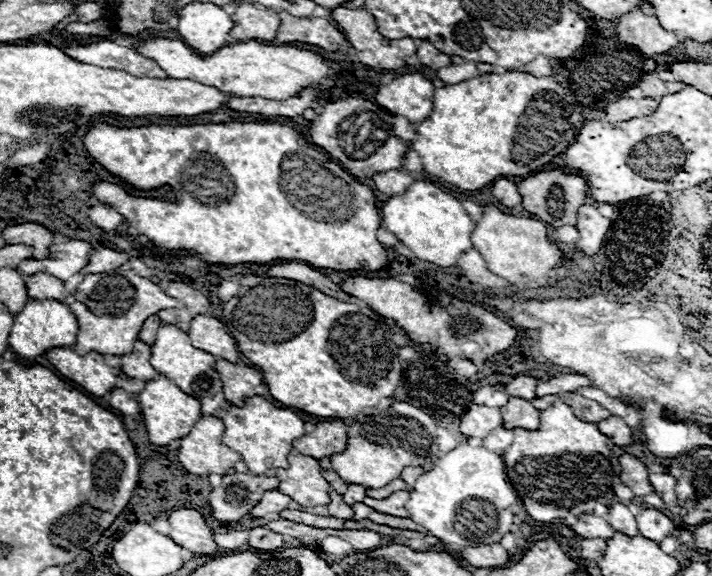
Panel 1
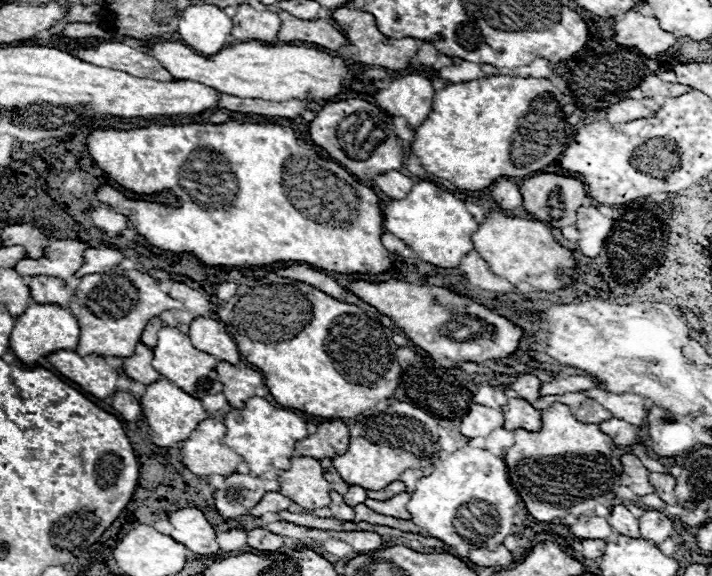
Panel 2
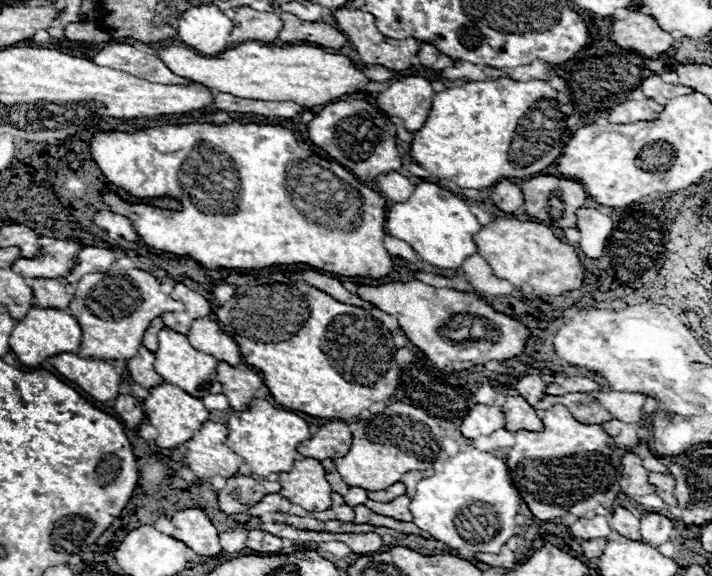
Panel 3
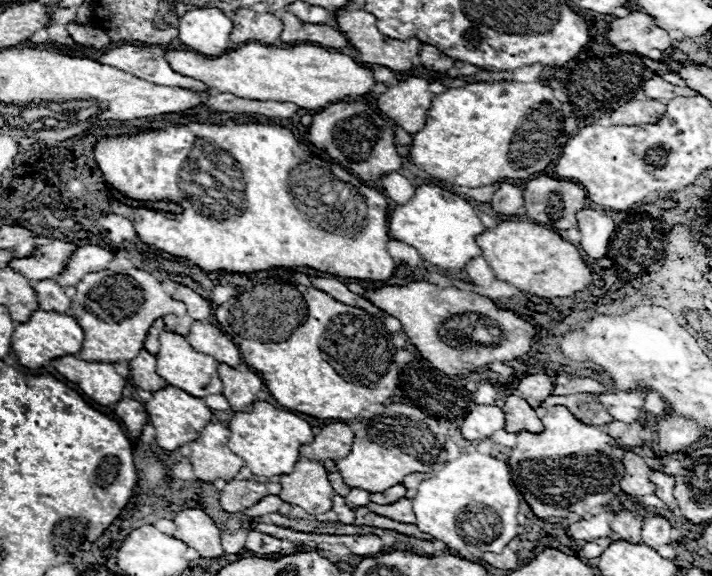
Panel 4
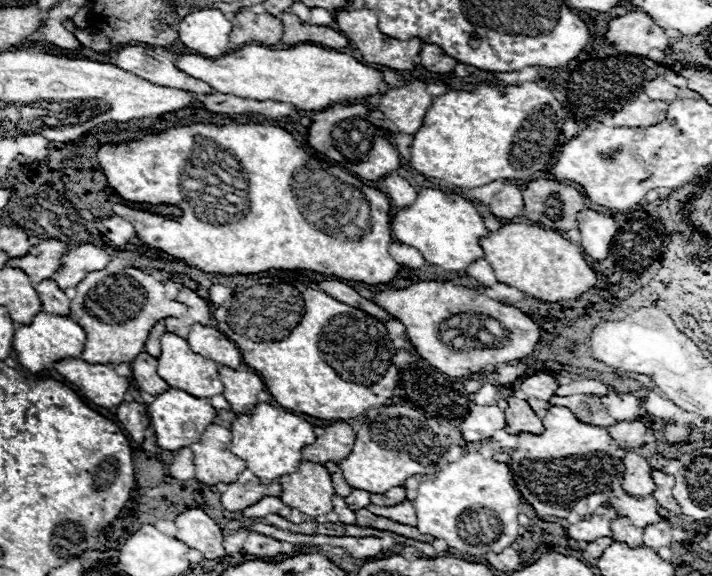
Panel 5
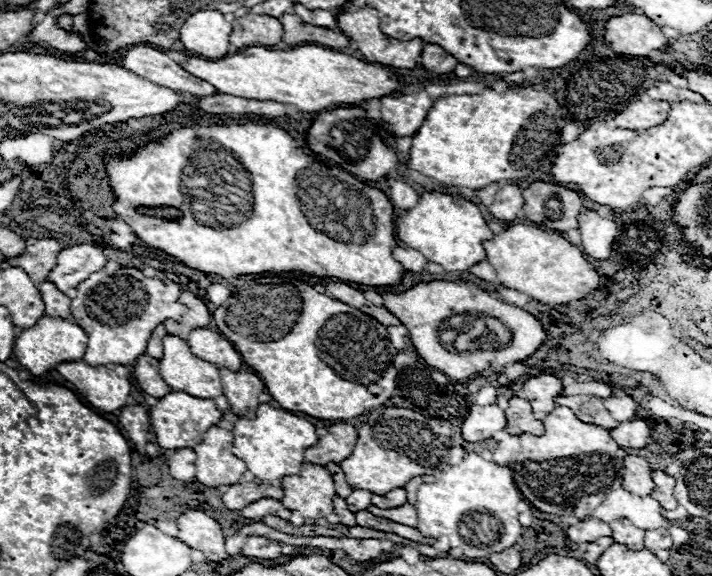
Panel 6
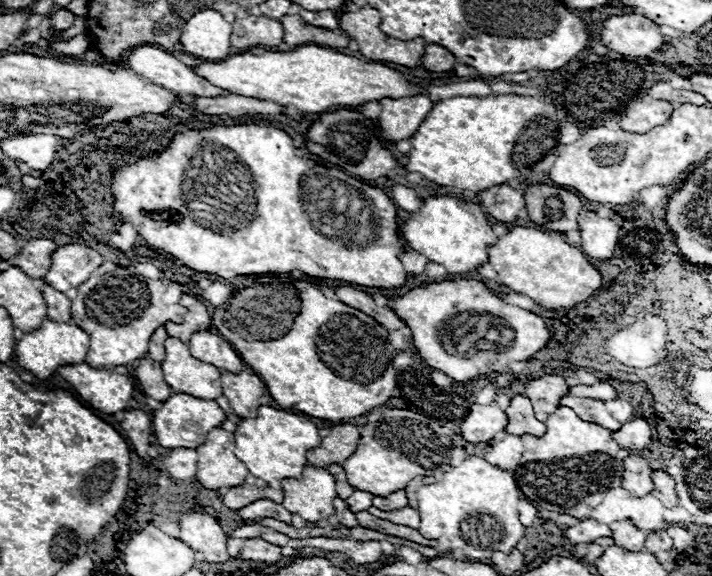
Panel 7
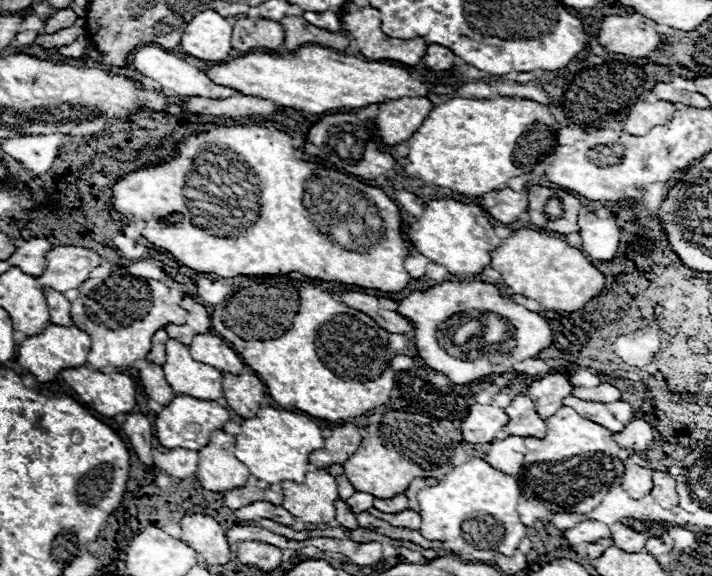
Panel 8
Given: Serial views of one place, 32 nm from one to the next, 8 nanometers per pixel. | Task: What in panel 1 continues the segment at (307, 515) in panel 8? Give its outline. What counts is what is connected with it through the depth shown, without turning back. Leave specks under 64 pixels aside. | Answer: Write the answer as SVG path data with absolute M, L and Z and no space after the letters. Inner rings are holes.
M292 454L288 456L288 462L288 468L276 470L276 478L280 480L280 492L284 492L302 506L328 504L330 484L324 480L318 460L302 454Z

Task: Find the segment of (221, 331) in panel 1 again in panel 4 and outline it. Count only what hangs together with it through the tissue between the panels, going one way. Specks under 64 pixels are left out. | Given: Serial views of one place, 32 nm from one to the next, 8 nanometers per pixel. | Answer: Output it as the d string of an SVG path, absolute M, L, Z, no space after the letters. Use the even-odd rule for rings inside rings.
M196 320L192 324L186 340L192 344L192 348L196 352L204 352L208 356L214 356L216 362L230 364L232 368L236 368L242 362L238 346L216 324Z

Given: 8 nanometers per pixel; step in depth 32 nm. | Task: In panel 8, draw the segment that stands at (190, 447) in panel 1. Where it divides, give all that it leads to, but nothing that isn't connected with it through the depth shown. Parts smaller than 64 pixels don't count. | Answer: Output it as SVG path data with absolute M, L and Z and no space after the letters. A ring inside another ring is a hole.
M216 430L204 448L198 452L198 480L206 490L220 492L242 488L250 476L248 468L234 456L234 436Z

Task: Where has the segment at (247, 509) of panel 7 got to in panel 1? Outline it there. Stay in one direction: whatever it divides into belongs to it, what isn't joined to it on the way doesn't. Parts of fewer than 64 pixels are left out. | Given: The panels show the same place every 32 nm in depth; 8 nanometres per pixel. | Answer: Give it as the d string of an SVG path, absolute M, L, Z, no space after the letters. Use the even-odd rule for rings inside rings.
M268 490L260 498L260 502L250 510L250 514L256 516L256 518L262 518L266 514L278 514L284 508L288 508L290 502L292 502L292 498L290 496L284 496L280 490Z

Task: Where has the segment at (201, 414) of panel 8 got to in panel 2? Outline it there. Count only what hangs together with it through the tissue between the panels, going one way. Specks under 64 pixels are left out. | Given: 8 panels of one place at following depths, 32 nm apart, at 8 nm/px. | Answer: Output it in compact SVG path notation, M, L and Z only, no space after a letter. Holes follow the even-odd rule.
M166 378L156 380L150 386L146 386L146 392L140 398L140 406L142 406L142 414L144 414L146 424L154 432L152 444L164 446L164 448L172 446L174 442L186 440L192 434L192 430L198 426L198 422L208 416L198 398L192 398L190 394L186 394L184 390L180 390L176 384L172 384Z

